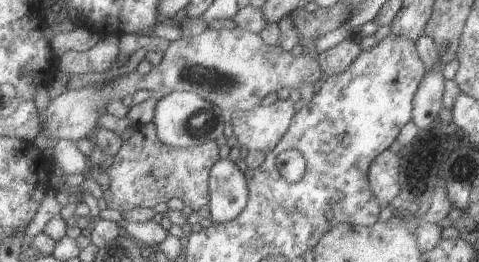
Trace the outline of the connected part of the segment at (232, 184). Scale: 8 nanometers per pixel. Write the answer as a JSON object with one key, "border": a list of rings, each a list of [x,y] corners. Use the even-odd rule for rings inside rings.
{"border":[[[219,159],[210,172],[211,220],[226,223],[235,220],[247,208],[249,181],[243,170],[229,159]]]}

